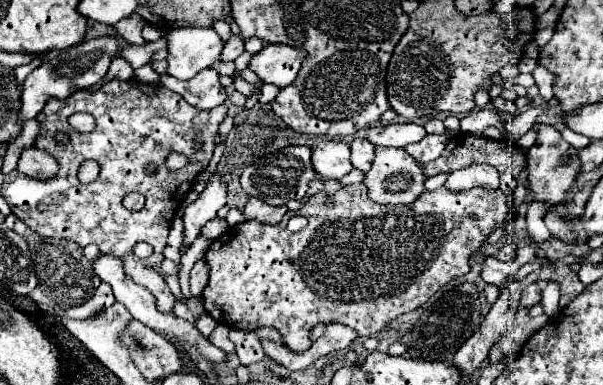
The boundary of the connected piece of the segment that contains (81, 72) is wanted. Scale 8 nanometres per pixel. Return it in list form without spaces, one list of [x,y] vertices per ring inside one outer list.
[[[100,37],[100,39],[92,39],[88,43],[80,43],[74,45],[70,49],[62,49],[56,51],[56,55],[48,57],[40,67],[36,67],[22,83],[24,91],[22,91],[22,111],[20,111],[20,119],[28,121],[34,119],[46,105],[48,99],[56,97],[56,99],[68,99],[72,93],[82,91],[82,89],[90,89],[92,85],[96,85],[108,71],[110,61],[118,55],[120,51],[120,39],[116,37]]]

